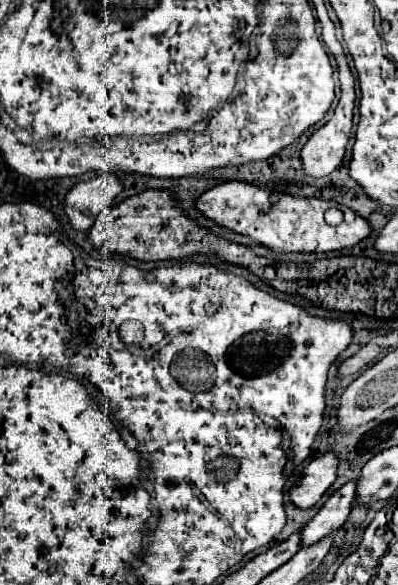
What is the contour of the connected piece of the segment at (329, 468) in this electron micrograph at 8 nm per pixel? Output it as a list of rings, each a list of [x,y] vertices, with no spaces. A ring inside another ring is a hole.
[[[326,452],[314,458],[302,472],[300,482],[290,490],[290,498],[300,508],[314,506],[322,494],[332,486],[338,472],[338,454]]]

